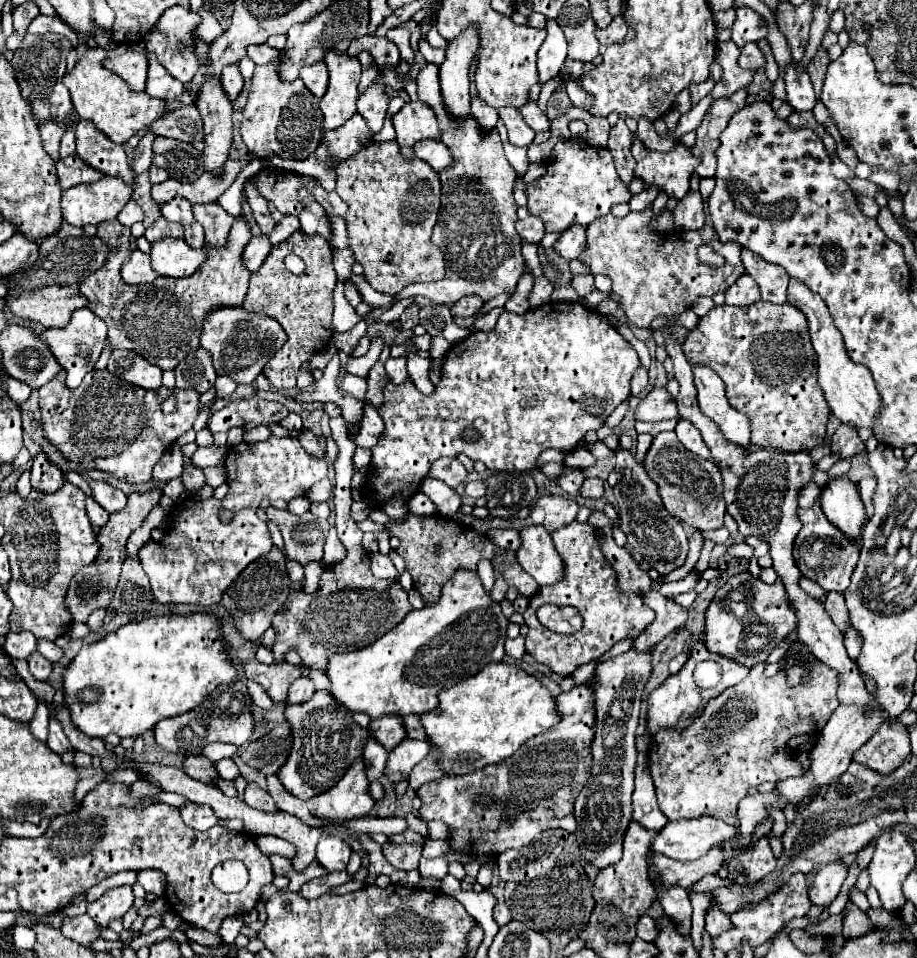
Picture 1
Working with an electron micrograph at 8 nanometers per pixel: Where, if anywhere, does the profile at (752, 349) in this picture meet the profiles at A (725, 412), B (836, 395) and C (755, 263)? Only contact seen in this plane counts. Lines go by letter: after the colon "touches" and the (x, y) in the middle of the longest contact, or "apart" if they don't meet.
A: touches (726, 396)
B: touches (814, 352)
C: touches (773, 302)

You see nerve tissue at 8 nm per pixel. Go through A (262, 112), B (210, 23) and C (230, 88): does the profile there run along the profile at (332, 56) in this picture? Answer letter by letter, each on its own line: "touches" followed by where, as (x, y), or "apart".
A: touches (321, 113)
B: apart
C: apart

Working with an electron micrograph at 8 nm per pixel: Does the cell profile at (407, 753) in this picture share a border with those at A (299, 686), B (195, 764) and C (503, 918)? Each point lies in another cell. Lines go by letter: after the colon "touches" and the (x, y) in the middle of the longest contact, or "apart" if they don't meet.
A: apart
B: apart
C: apart

